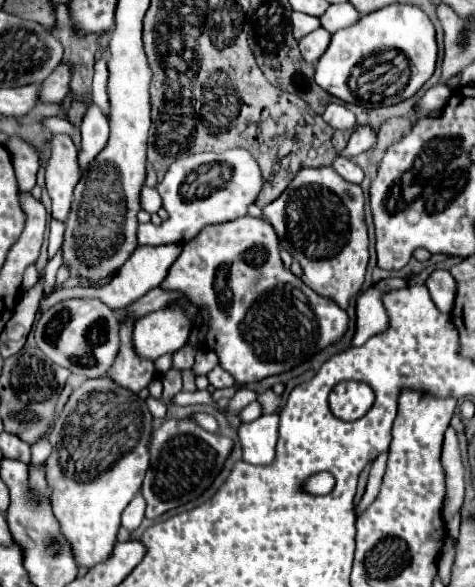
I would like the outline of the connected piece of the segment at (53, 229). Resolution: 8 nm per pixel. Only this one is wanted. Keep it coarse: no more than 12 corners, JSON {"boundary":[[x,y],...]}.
{"boundary":[[51,219],[49,257],[61,247],[63,221]]}

